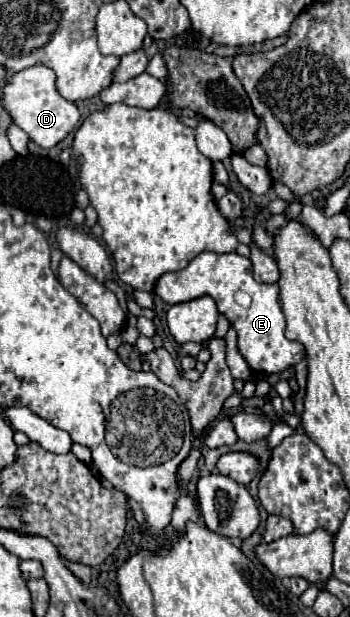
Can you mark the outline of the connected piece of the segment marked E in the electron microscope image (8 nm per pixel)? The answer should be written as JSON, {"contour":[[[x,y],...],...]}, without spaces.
{"contour":[[[203,251],[185,269],[159,277],[155,283],[155,293],[169,305],[191,301],[201,295],[211,295],[219,307],[219,313],[227,315],[229,323],[237,329],[237,351],[259,375],[281,373],[305,357],[303,345],[285,337],[285,317],[279,303],[279,285],[257,283],[251,273],[249,257],[237,253]]]}

